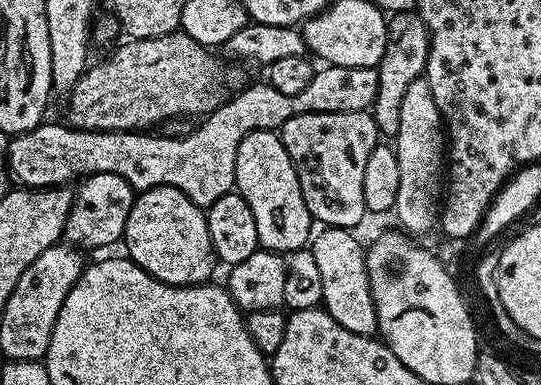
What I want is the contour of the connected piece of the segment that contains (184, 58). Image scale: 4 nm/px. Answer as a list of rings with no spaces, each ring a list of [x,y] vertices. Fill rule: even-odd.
[[[180,30],[169,32],[166,36],[142,40],[129,38],[124,42],[126,44],[119,45],[106,60],[101,60],[98,64],[90,63],[69,91],[67,124],[71,128],[82,128],[92,132],[136,132],[152,129],[152,124],[163,123],[165,116],[185,115],[201,118],[214,112],[246,83],[245,72],[241,69],[244,67],[233,62],[224,64],[213,53],[216,51],[195,42],[195,38]]]

